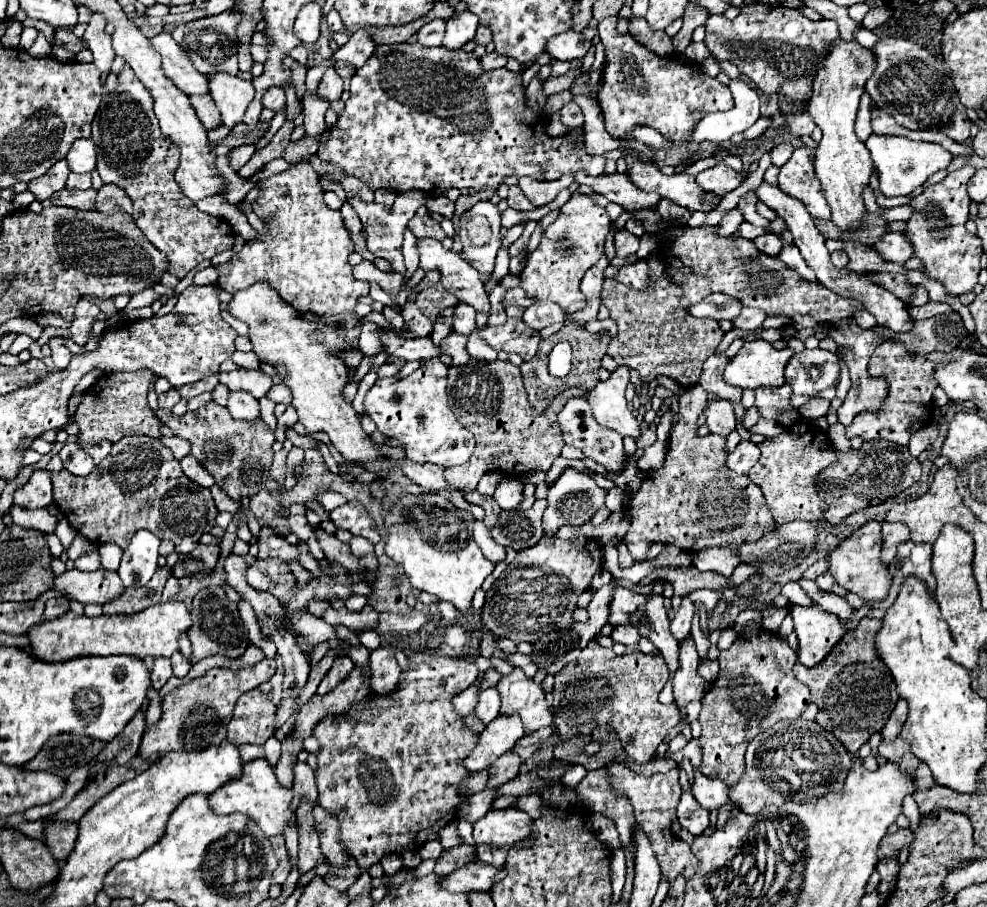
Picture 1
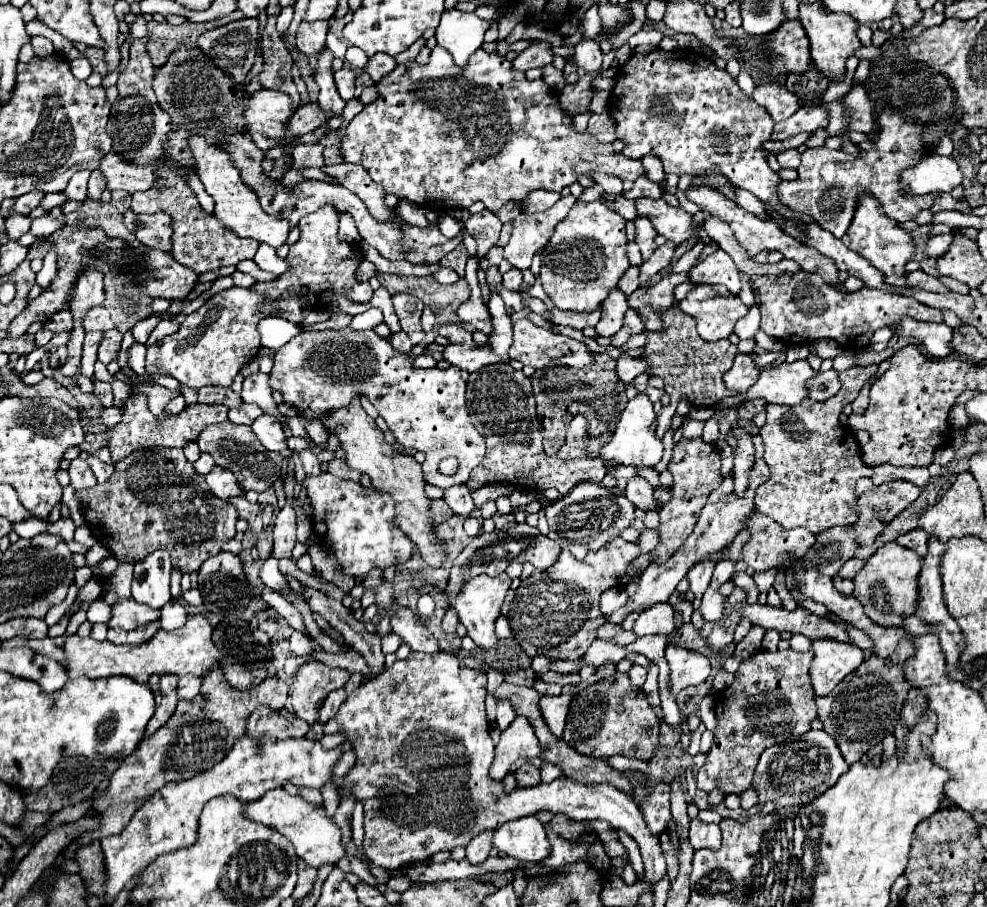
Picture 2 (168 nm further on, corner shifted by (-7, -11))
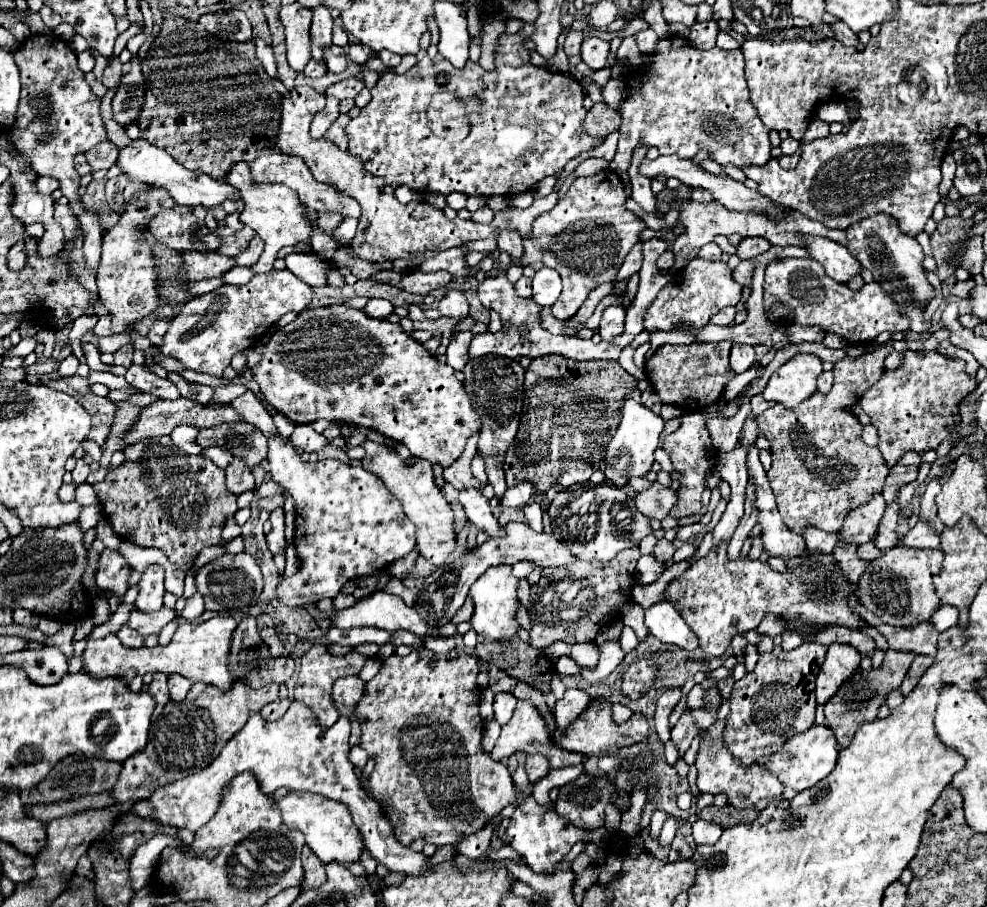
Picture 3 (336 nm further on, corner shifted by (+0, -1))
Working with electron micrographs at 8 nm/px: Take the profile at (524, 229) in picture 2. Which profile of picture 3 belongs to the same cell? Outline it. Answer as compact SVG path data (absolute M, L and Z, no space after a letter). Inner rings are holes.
M294 87L290 91L290 95L282 95L280 129L278 129L274 147L286 155L302 157L304 163L310 167L314 179L318 179L322 183L334 183L342 193L354 197L360 203L362 217L360 217L358 231L356 231L356 237L352 239L350 247L356 251L358 257L380 263L382 269L410 273L424 259L434 257L436 253L440 253L444 249L458 247L468 241L488 239L494 231L502 233L506 229L512 229L512 231L518 231L524 239L526 235L530 235L534 219L538 215L550 211L558 203L558 191L552 191L546 197L534 199L534 203L528 209L514 207L514 209L498 211L494 215L494 221L488 225L464 221L460 217L446 219L440 209L434 209L424 201L410 201L408 205L402 205L394 197L394 189L386 181L382 181L376 175L370 175L364 169L362 159L350 155L348 151L338 151L338 147L326 139L318 139L318 141L310 139L310 135L308 135L310 121L320 109L324 109L324 105L326 105L326 97L316 93L312 87Z

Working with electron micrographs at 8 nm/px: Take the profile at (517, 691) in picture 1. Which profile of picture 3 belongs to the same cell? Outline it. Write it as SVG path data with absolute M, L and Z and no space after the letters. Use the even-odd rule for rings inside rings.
M566 689L564 697L560 701L556 701L556 707L554 707L556 725L560 729L568 727L586 709L586 705L590 701L592 701L592 697L586 691L582 691L582 689Z

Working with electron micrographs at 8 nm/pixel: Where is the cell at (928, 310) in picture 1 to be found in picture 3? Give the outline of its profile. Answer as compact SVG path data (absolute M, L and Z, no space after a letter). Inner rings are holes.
M778 259L766 267L764 307L770 311L776 303L790 307L790 319L786 319L788 325L818 325L852 345L872 341L882 331L898 333L910 327L910 319L902 311L902 305L890 299L880 283L864 283L862 289L852 291L846 283L830 279L824 273L824 267L814 259Z

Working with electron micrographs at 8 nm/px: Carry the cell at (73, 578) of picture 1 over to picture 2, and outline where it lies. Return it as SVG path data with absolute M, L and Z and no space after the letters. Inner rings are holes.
M119 599L113 605L113 619L109 621L109 627L133 631L139 627L147 627L157 619L161 619L161 611L149 609L145 605L137 605L137 601L133 599Z

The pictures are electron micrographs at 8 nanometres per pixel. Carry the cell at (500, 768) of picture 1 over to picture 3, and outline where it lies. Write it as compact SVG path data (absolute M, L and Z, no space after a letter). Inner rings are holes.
M528 755L524 761L524 769L526 769L530 783L536 783L550 771L550 765L544 755Z

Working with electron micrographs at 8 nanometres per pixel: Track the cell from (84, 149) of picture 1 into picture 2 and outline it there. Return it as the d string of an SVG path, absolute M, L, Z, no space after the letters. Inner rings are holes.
M111 151L99 167L107 177L107 189L123 189L127 193L147 191L157 187L157 177L153 165L137 165L125 161L117 151Z

